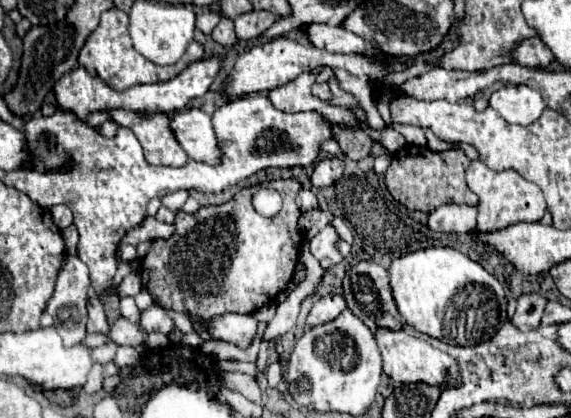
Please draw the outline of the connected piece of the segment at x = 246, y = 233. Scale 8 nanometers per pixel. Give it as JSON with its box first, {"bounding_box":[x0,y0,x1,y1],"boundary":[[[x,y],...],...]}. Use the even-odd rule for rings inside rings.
{"bounding_box":[141,180,303,340],"boundary":[[[285,180],[279,182],[279,188],[283,188],[283,210],[273,218],[263,218],[255,212],[251,204],[251,194],[257,190],[257,186],[241,188],[229,202],[221,206],[207,206],[199,208],[195,214],[177,212],[175,218],[175,234],[167,240],[155,240],[149,254],[141,260],[141,284],[143,290],[151,294],[155,304],[163,306],[165,310],[175,310],[191,318],[195,332],[209,340],[209,332],[205,330],[203,322],[209,322],[215,316],[223,316],[229,312],[237,314],[253,314],[261,306],[273,302],[273,298],[285,290],[287,280],[293,278],[293,270],[297,266],[297,254],[299,244],[303,240],[301,232],[297,230],[297,220],[301,210],[295,204],[295,196],[301,190],[301,184],[297,180]]]}

